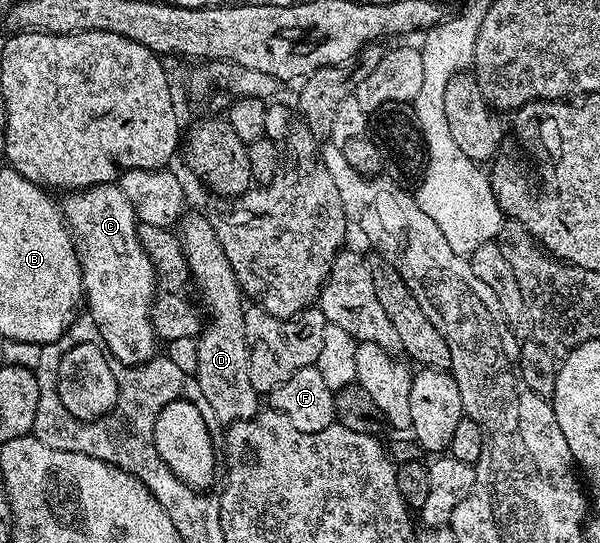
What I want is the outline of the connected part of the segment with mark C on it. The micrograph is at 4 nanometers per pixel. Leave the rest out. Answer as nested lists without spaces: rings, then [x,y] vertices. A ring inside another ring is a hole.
[[[117,183],[109,185],[94,185],[88,189],[76,189],[68,192],[64,201],[61,201],[61,208],[63,211],[63,219],[67,222],[68,229],[74,234],[76,246],[79,251],[79,265],[81,267],[81,275],[83,276],[83,296],[85,298],[85,309],[89,312],[90,321],[97,327],[97,331],[101,335],[103,344],[107,352],[113,354],[121,363],[126,365],[143,365],[150,361],[152,357],[156,356],[157,349],[155,349],[155,341],[157,342],[157,334],[155,325],[151,322],[151,311],[156,295],[155,284],[155,264],[149,259],[149,255],[145,251],[145,247],[139,238],[139,225],[135,216],[135,208],[133,203],[129,203],[129,199],[125,199],[125,191],[121,191],[121,187]]]

